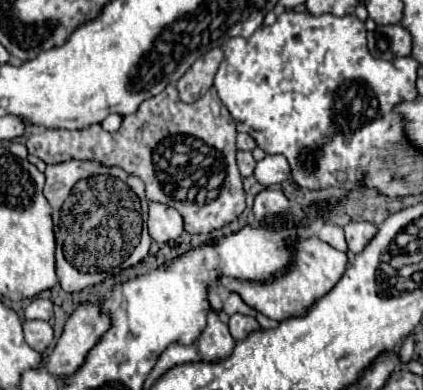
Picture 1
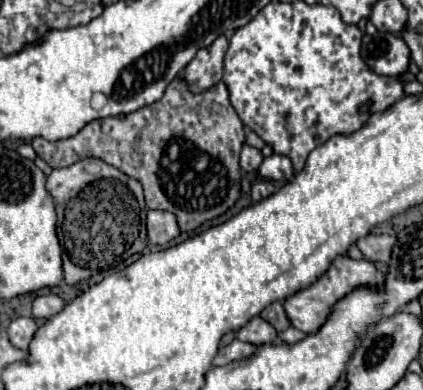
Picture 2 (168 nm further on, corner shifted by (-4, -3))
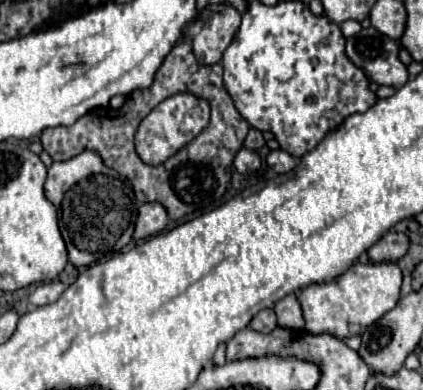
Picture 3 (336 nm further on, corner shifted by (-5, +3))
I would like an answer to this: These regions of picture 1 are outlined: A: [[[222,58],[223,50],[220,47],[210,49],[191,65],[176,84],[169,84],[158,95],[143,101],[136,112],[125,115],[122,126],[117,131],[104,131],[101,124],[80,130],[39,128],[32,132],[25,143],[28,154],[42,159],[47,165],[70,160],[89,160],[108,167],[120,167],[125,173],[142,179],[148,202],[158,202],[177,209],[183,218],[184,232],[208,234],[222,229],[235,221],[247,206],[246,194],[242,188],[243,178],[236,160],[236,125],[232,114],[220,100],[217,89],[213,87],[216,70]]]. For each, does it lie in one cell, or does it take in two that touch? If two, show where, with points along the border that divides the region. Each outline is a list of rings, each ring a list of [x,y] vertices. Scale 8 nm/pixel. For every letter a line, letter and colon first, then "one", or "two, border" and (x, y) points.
A: two, border (175, 84), (174, 86), (179, 98), (183, 102), (188, 103), (202, 96), (212, 85)

